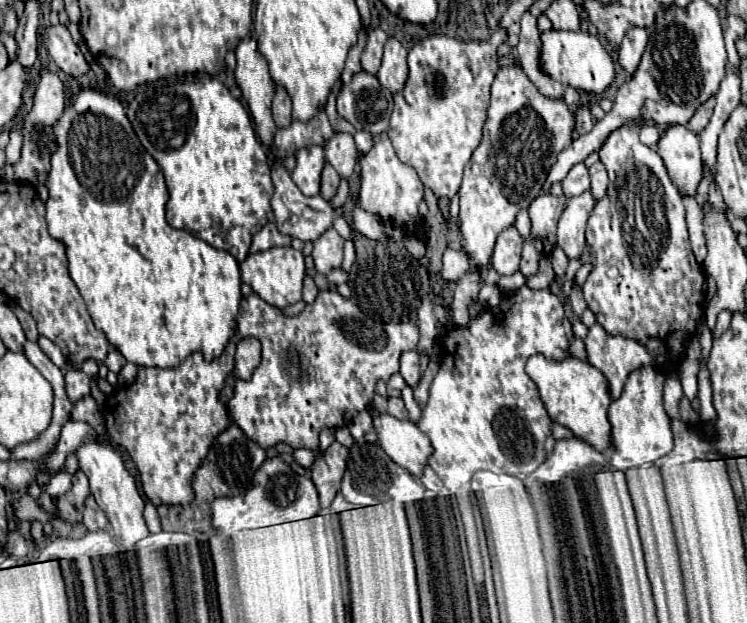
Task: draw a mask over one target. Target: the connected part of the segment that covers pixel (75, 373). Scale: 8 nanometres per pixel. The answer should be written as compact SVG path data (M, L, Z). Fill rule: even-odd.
M69 369L65 373L65 385L67 385L67 397L71 399L71 403L77 403L79 399L91 393L91 379L81 369Z

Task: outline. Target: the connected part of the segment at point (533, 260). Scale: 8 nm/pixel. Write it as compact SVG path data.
M527 239L525 247L523 247L523 257L521 257L521 273L529 279L537 273L537 267L539 267L539 253L531 245L531 241Z

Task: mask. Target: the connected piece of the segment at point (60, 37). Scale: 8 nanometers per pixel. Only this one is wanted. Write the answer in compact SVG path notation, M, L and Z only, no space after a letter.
M53 25L47 29L47 51L51 59L57 63L57 67L71 77L81 77L91 71L89 63L85 61L83 53L71 39L71 33L63 25Z

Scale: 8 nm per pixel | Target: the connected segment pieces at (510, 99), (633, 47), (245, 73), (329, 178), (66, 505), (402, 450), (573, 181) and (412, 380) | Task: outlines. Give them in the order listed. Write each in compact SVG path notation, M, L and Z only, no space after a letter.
M519 65L501 67L497 71L491 85L491 105L481 143L465 167L459 189L463 249L473 267L485 269L489 265L497 235L507 229L507 225L513 225L517 213L529 209L531 201L541 193L557 155L573 141L573 125L573 115L565 101L543 97Z
M635 27L635 29L629 29L621 47L619 47L619 65L625 69L627 75L633 75L639 61L641 61L641 55L645 51L645 45L647 45L647 31L641 29L641 27Z
M243 39L239 43L239 47L235 49L235 57L237 57L237 67L235 67L235 81L243 93L243 99L247 101L249 105L249 111L251 111L251 117L253 117L253 123L255 123L255 131L259 135L259 139L271 147L273 143L273 135L277 131L275 123L273 123L273 115L271 115L271 101L273 101L273 95L275 95L275 83L269 75L269 67L267 67L267 61L259 55L257 51L257 41L255 39Z
M325 165L325 169L323 169L323 175L321 175L321 197L323 199L333 199L335 197L335 193L337 193L337 187L339 187L339 181L341 181L341 177L339 177L339 173L333 169L333 165Z
M75 471L73 473L73 485L71 489L57 497L57 513L55 517L67 523L81 523L81 513L83 513L83 501L85 497L89 497L89 481L85 477L83 471Z
M373 409L373 423L383 451L411 475L421 477L431 455L427 437L411 421L399 421L389 413Z
M577 163L563 179L563 193L567 197L573 197L587 189L589 189L589 169L585 167L585 163Z
M405 351L401 355L401 375L411 387L419 383L421 375L419 375L419 353L417 351Z

